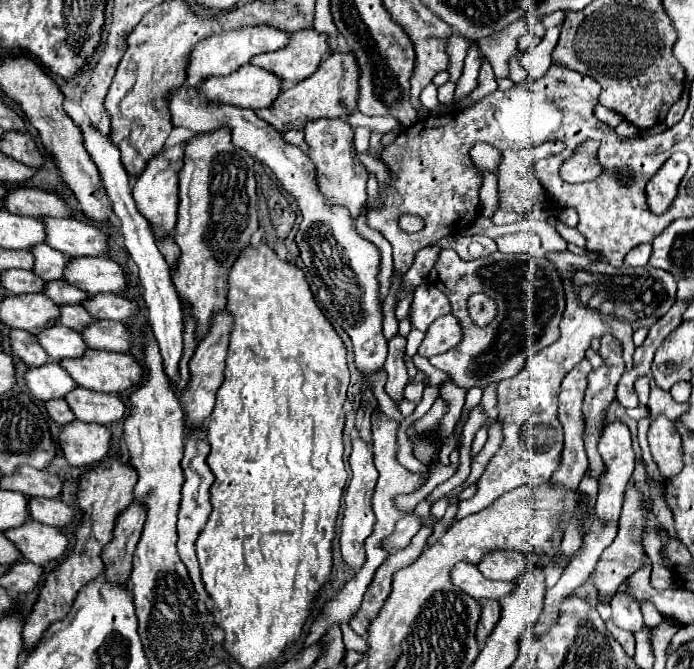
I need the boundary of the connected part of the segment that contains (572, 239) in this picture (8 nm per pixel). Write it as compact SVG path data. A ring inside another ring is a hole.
M556 221L554 225L556 225L558 235L560 235L564 241L568 241L568 243L576 243L578 247L584 247L584 239L582 239L582 235L578 233L578 229L566 227L566 225L564 225L564 223L560 223L560 221Z

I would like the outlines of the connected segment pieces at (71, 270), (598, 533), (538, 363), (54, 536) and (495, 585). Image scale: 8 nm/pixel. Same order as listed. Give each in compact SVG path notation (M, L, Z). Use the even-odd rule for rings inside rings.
M74 257L64 271L66 281L86 293L124 293L128 281L124 267L108 257Z
M614 419L612 423L608 423L602 431L602 437L600 437L600 443L598 443L598 451L606 463L606 473L604 477L600 479L600 491L598 491L598 501L596 501L596 523L592 523L592 531L588 531L588 535L584 535L584 543L580 547L580 551L574 555L574 559L570 561L570 565L566 567L564 575L560 577L560 581L548 589L546 593L546 607L538 619L538 625L536 625L536 633L542 633L546 627L550 627L550 623L554 623L554 617L556 617L556 607L558 603L570 595L576 587L580 587L582 583L586 583L592 575L592 571L596 569L596 563L602 555L602 551L614 541L616 533L618 533L618 519L620 519L620 509L622 509L622 499L624 499L624 489L632 477L632 471L634 471L634 449L632 449L632 437L630 437L630 429L624 421L620 419Z
M570 251L550 253L552 265L560 271L566 291L566 311L560 321L560 339L528 357L522 371L512 379L504 379L498 385L498 419L502 423L504 441L486 465L484 475L478 481L478 493L472 499L460 501L456 519L478 513L492 505L500 495L520 485L536 487L546 483L560 465L560 453L564 443L564 431L558 421L558 393L564 375L584 359L584 351L590 347L592 337L604 333L614 335L624 343L623 359L625 371L634 367L630 337L640 327L650 327L668 311L676 301L676 279L650 265L620 269L606 261L592 261L578 257Z
M28 521L22 527L8 529L6 537L20 549L24 559L36 565L60 559L68 549L68 537L60 529L38 521Z
M458 563L458 567L452 569L450 579L458 589L474 599L502 599L514 587L514 583L486 579L472 563Z

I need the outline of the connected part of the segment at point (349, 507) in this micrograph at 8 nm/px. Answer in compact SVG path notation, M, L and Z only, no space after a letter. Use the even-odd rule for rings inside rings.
M360 437L352 439L350 469L352 469L352 479L350 479L350 485L348 485L346 495L344 495L346 507L344 507L340 545L342 545L342 557L350 565L350 569L360 569L366 563L366 555L364 555L362 545L364 545L366 537L372 535L374 523L376 523L376 515L372 511L372 495L374 495L376 481L378 481L378 471L376 471L374 461L372 461L372 451L370 451L370 447Z

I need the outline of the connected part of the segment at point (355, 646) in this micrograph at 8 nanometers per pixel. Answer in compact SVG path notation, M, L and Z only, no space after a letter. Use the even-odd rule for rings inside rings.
M340 625L342 627L342 635L344 635L344 645L352 651L358 651L358 653L366 653L370 647L368 647L368 641L360 635L356 635L348 625Z

